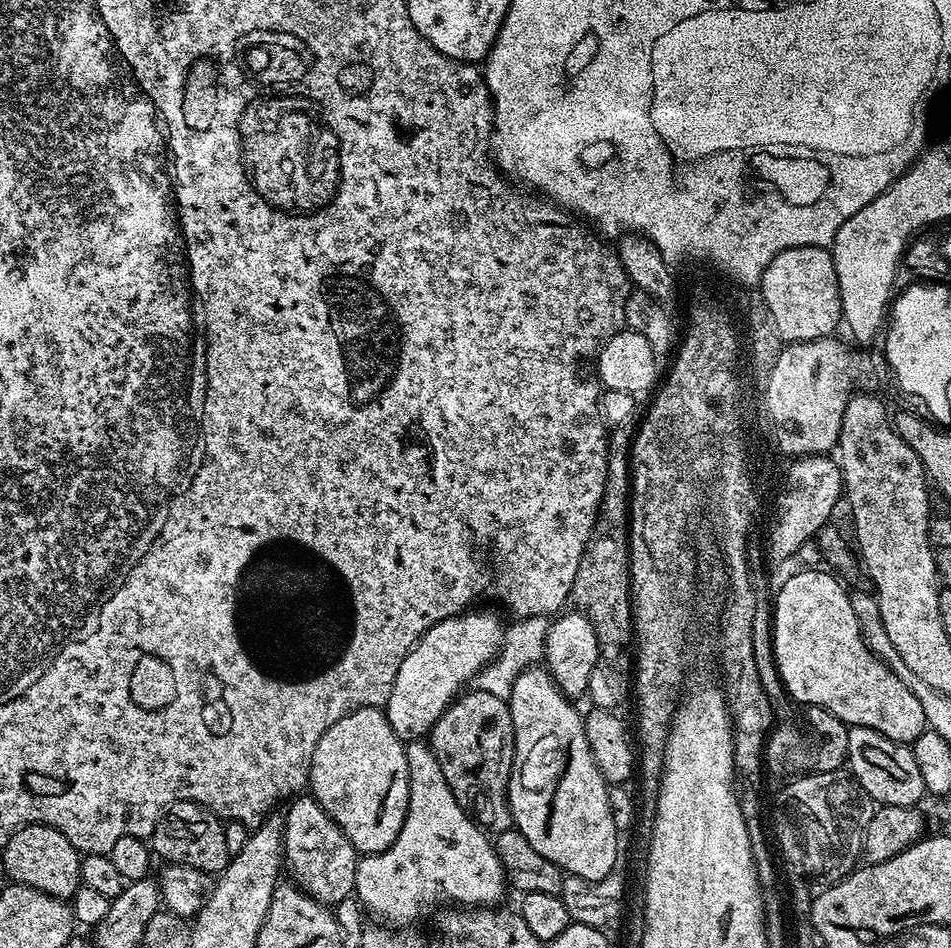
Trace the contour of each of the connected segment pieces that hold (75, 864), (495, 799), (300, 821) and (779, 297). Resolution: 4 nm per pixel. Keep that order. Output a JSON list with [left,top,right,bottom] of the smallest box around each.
[[2,824,82,902],[430,690,514,834],[283,794,357,906],[758,246,844,344]]

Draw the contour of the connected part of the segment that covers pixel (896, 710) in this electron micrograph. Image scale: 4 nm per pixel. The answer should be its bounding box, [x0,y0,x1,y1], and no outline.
[772,567,926,746]

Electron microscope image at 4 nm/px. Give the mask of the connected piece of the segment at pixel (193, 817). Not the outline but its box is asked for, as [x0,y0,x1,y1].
[150,800,230,874]

